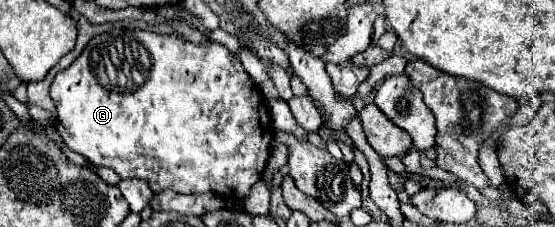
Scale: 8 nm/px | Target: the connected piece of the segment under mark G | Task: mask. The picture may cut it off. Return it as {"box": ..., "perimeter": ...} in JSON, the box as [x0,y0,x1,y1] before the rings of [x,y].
{"box":[50,29,274,197],"perimeter":[[[114,29],[108,33],[102,33],[100,37],[94,37],[84,47],[80,57],[68,69],[64,69],[56,75],[56,79],[50,87],[50,95],[52,95],[52,101],[56,105],[56,129],[58,129],[60,137],[64,139],[64,143],[72,151],[84,155],[88,161],[92,161],[98,167],[114,169],[122,179],[128,179],[128,177],[146,179],[154,193],[160,193],[164,189],[172,189],[176,193],[178,191],[180,193],[216,191],[218,195],[232,195],[232,193],[244,191],[244,197],[246,197],[250,193],[252,185],[262,179],[262,167],[266,167],[270,143],[274,139],[274,127],[272,127],[272,119],[270,119],[270,113],[266,107],[266,99],[264,99],[260,87],[244,71],[242,63],[236,61],[234,53],[230,53],[224,45],[220,45],[216,41],[212,41],[208,45],[190,43],[190,49],[188,49],[182,35],[178,35],[178,33],[158,35],[158,33],[142,31],[142,29]]]}

